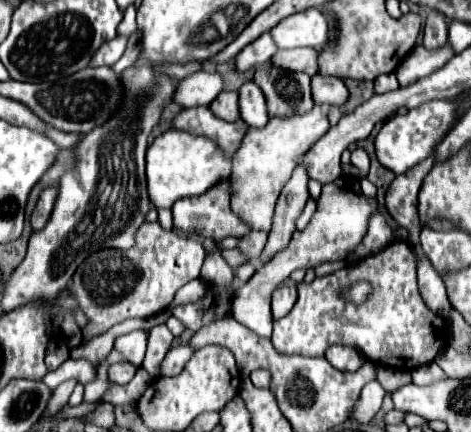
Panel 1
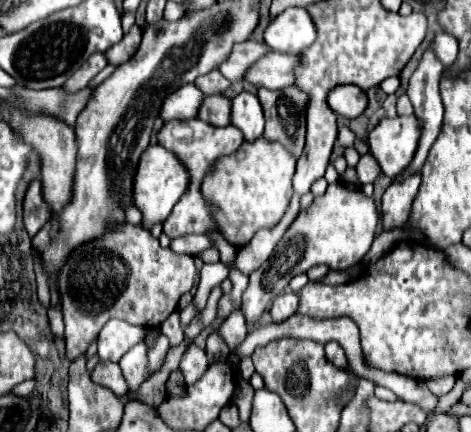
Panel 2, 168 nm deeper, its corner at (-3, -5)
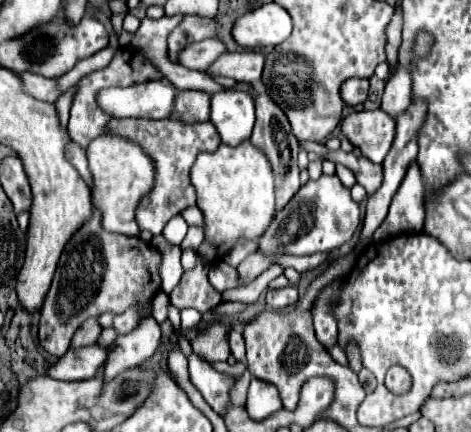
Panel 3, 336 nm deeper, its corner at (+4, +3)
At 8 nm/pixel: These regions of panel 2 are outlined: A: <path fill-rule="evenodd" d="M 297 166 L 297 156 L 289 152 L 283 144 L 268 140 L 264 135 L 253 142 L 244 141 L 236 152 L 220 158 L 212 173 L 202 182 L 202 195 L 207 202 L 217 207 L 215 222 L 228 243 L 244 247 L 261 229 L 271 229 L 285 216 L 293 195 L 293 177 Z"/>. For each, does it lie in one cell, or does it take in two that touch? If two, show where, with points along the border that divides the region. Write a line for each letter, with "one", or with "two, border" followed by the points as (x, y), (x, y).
A: one

